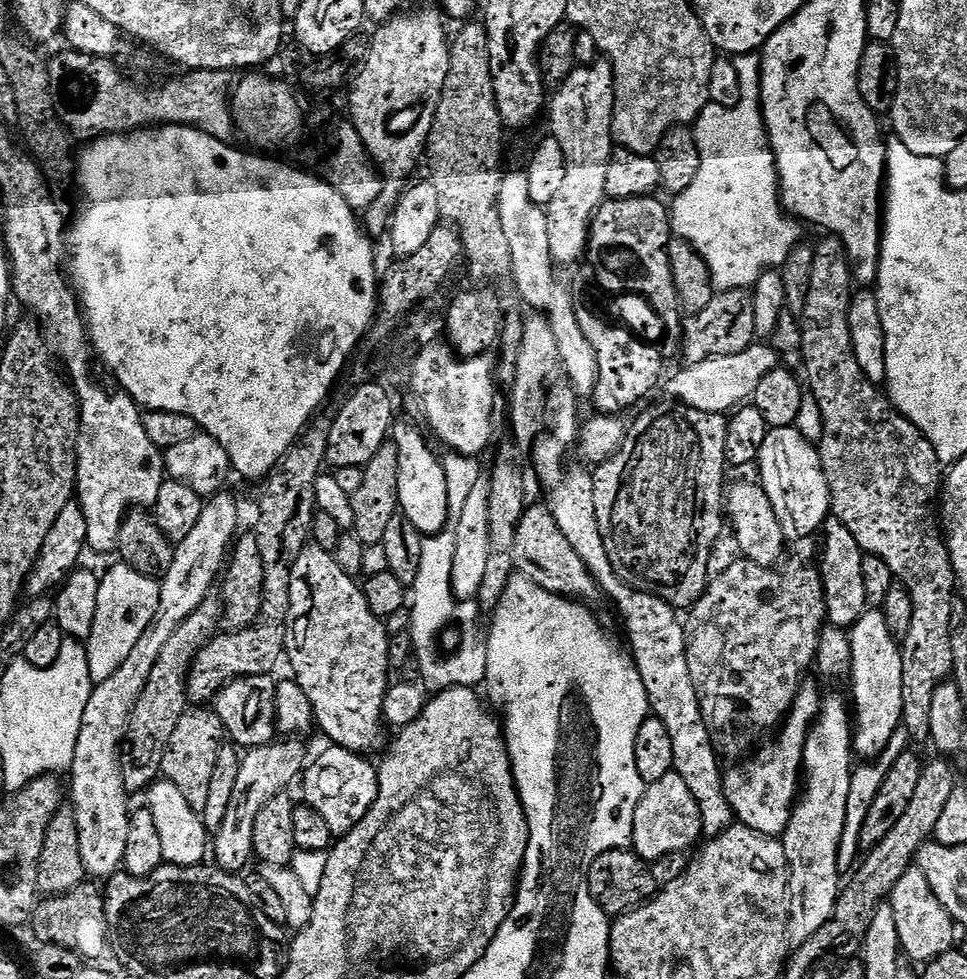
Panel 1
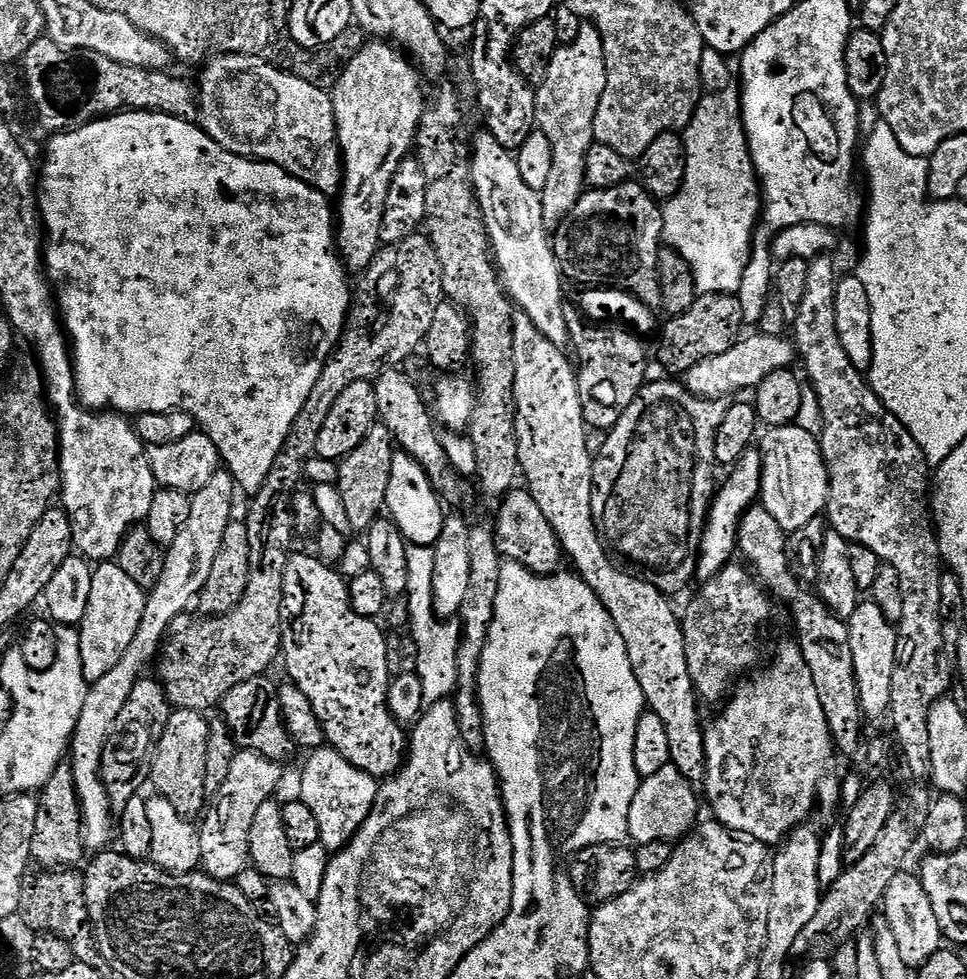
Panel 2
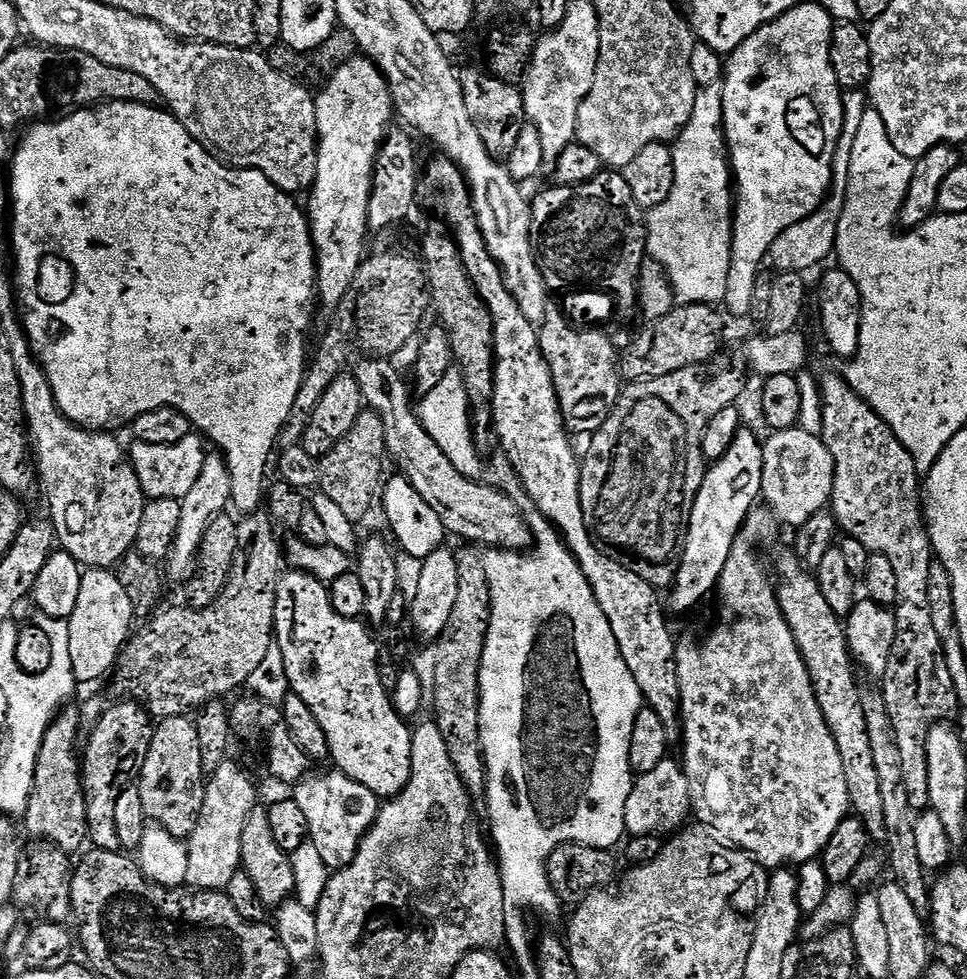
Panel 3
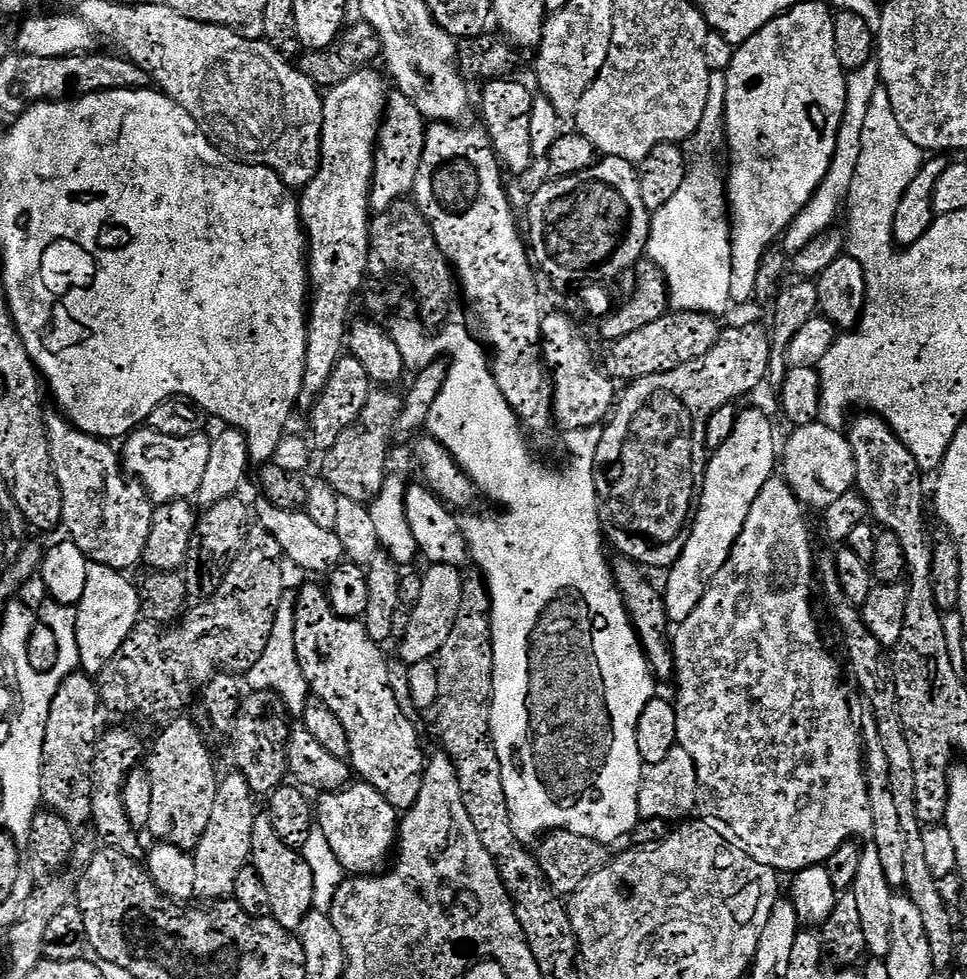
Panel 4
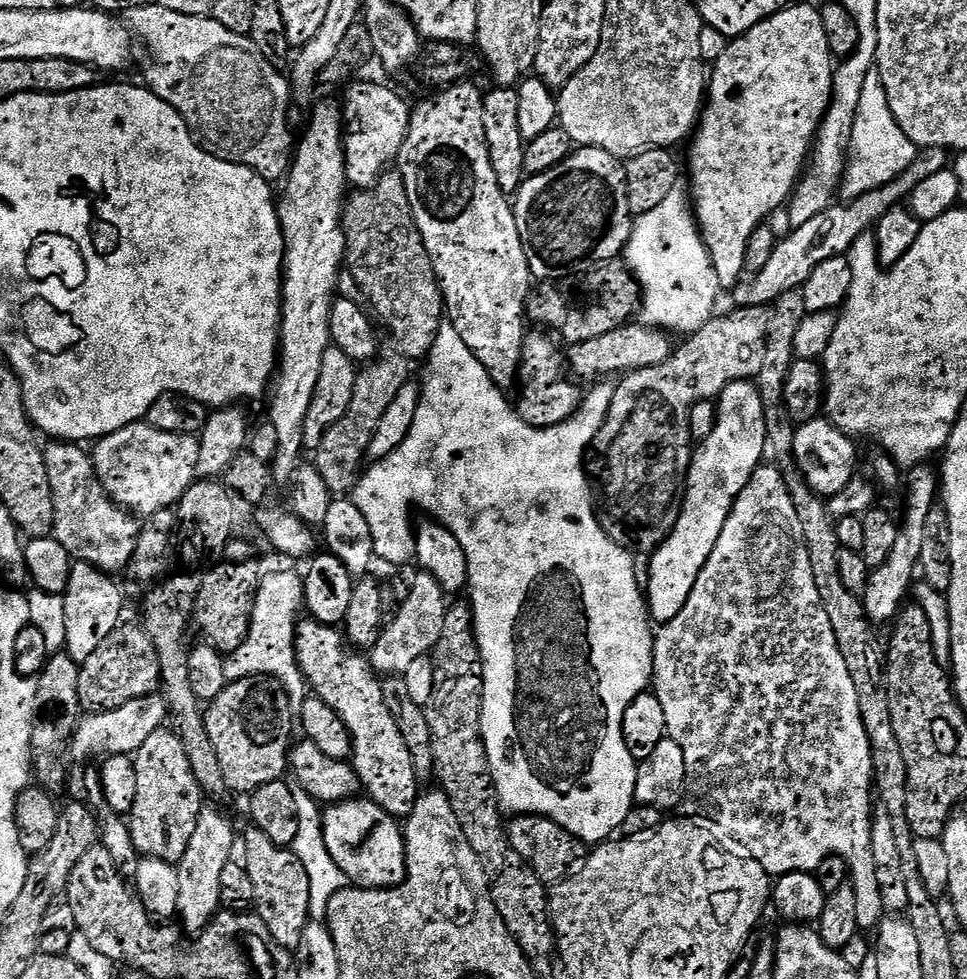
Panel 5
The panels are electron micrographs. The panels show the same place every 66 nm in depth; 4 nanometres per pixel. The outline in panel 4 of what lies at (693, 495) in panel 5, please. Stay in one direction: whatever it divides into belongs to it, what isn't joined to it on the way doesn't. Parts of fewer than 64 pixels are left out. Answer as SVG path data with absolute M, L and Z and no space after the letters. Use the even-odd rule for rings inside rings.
M741 411L734 422L733 432L722 442L720 448L711 453L712 457L709 458L708 465L704 468L704 476L702 472L702 479L698 484L698 499L694 504L694 515L691 517L690 527L679 545L678 555L675 557L677 560L673 559L667 569L666 575L668 577L664 580L664 588L662 584L664 612L667 614L669 621L679 622L687 618L690 610L694 610L694 606L700 601L704 589L708 587L708 581L712 579L712 575L728 559L732 542L736 539L741 524L744 523L745 512L748 511L748 507L752 504L752 500L758 494L760 487L767 480L773 479L772 460L768 457L768 451L771 448L771 422L760 412Z

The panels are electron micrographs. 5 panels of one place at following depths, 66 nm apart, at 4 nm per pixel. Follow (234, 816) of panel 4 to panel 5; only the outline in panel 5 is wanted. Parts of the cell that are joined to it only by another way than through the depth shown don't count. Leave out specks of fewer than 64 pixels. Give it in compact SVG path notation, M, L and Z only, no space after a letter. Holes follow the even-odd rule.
M201 811L198 826L194 826L194 835L190 838L190 846L186 846L186 854L178 862L178 924L185 933L191 934L203 932L216 913L221 911L222 870L226 870L233 859L232 847L238 844L238 832L236 836L231 822L220 812L208 811Z

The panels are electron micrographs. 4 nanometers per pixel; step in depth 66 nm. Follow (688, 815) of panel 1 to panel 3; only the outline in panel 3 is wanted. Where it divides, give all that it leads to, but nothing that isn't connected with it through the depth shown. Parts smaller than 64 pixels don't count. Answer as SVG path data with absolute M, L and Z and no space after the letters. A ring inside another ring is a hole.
M666 758L654 766L654 770L639 773L635 777L630 798L626 804L626 832L629 837L660 836L675 833L685 827L688 811L694 808L694 789L688 774L679 763Z

